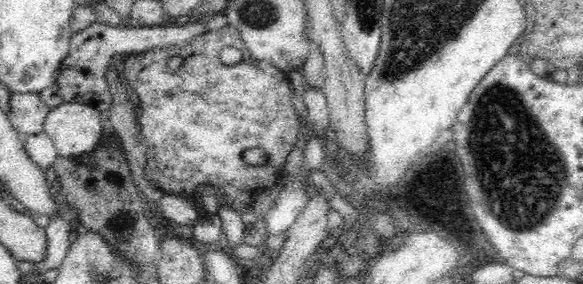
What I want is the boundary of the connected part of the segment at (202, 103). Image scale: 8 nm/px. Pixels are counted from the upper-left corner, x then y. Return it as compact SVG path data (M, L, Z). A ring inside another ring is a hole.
M226 25L219 29L213 29L212 31L207 31L203 36L187 42L185 46L167 46L167 48L152 48L151 50L143 51L142 53L130 53L124 60L124 71L122 77L125 84L129 87L131 94L135 97L135 100L139 102L141 108L140 129L141 136L143 137L144 143L148 146L147 148L147 164L145 164L145 175L147 179L159 187L167 195L177 195L181 198L187 198L195 204L203 206L199 195L197 195L197 190L199 190L199 185L211 185L219 190L226 200L224 206L231 207L232 210L237 211L241 215L245 210L252 208L252 204L255 203L265 190L268 190L272 186L277 185L279 178L282 176L281 169L283 168L283 163L286 161L287 156L295 146L297 140L297 134L299 134L299 114L297 110L291 103L291 89L290 79L283 69L277 68L274 64L267 61L255 60L251 54L248 53L247 47L244 45L243 39L241 38L239 30L233 26ZM227 46L234 46L242 52L242 60L235 65L224 64L219 59L219 54L221 50ZM172 56L181 56L183 58L183 63L180 66L179 72L172 71L167 67L167 61ZM249 148L262 148L267 154L267 162L264 165L253 165L249 164L244 159L244 154Z

